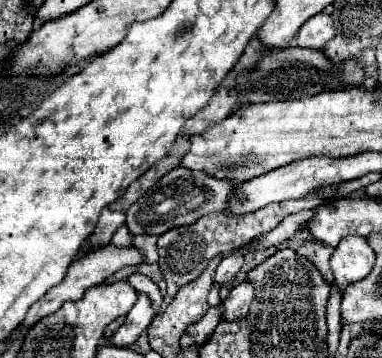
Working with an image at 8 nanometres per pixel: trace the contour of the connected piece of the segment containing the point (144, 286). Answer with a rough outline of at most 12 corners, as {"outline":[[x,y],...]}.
{"outline":[[142,273],[128,281],[136,291],[146,293],[156,309],[162,303],[156,283]]}

